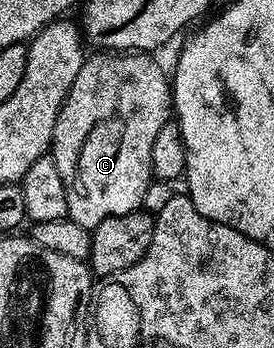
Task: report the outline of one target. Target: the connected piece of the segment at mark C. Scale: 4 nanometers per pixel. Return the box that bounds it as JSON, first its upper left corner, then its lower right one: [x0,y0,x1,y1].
[49,51,173,230]

